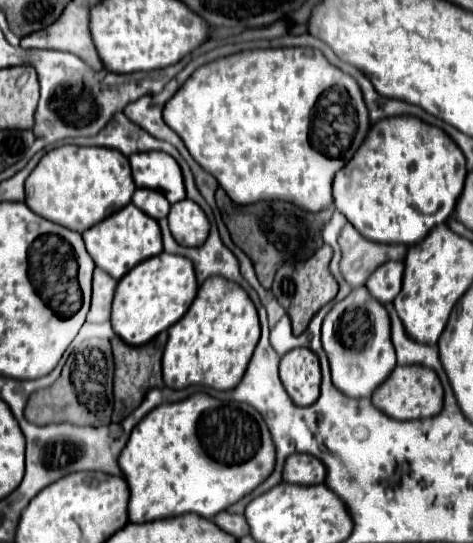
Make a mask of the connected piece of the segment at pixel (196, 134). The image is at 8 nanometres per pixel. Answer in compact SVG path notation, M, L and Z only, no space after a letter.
M283 47L283 49L255 49L255 51L241 51L217 61L211 61L203 65L199 71L195 71L187 83L181 85L181 89L167 101L163 109L163 119L165 123L183 139L185 147L189 149L191 157L209 173L217 179L217 183L225 189L229 199L237 205L251 205L259 201L287 201L293 203L295 207L307 211L307 213L319 213L325 211L333 205L333 177L335 173L353 157L353 153L361 147L363 139L367 137L367 131L371 127L369 123L369 113L361 97L361 89L357 81L349 75L345 75L341 69L331 65L321 51L311 49L311 47Z

